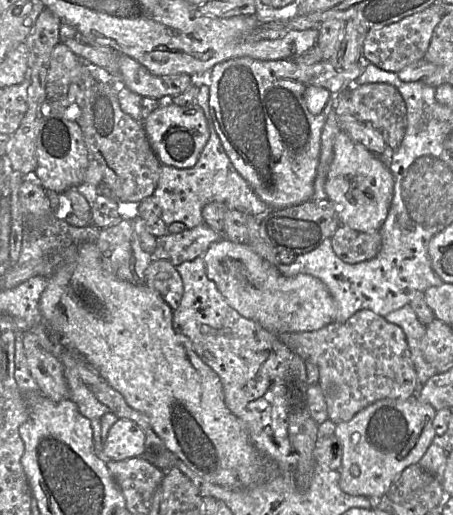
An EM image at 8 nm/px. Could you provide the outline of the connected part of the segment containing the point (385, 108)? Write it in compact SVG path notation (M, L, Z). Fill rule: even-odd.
M370 83L344 91L334 109L336 116L349 114L361 122L378 130L387 144L390 152L401 144L406 132L406 107L395 86L385 83Z

